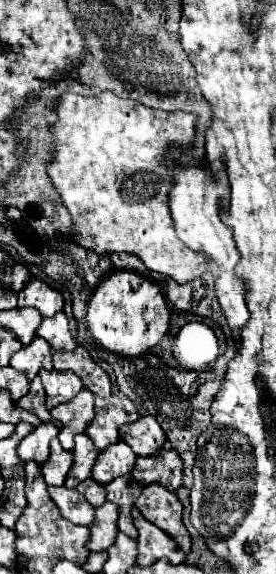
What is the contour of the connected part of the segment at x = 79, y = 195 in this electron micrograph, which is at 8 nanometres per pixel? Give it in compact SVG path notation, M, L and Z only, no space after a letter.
M63 92L55 104L55 112L57 122L49 126L53 134L53 160L47 168L47 174L73 220L71 240L97 254L129 252L137 256L149 270L165 274L177 284L185 284L203 276L207 270L205 256L183 246L173 230L173 218L169 212L169 190L173 186L173 178L165 156L169 144L179 144L183 152L189 150L189 142L195 136L197 118L189 112L155 110L141 102L119 98L113 92L103 92L97 96Z

